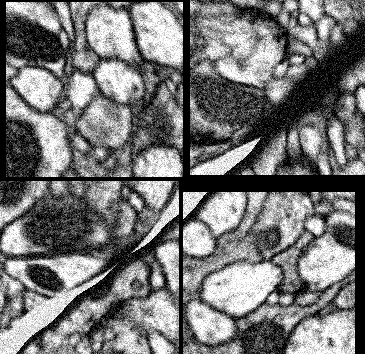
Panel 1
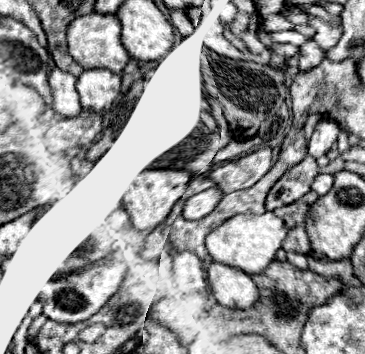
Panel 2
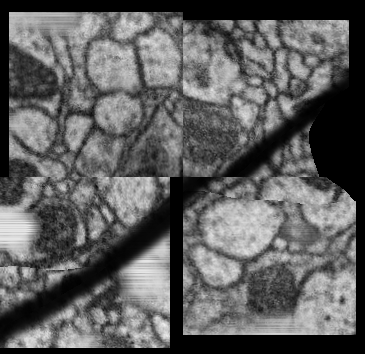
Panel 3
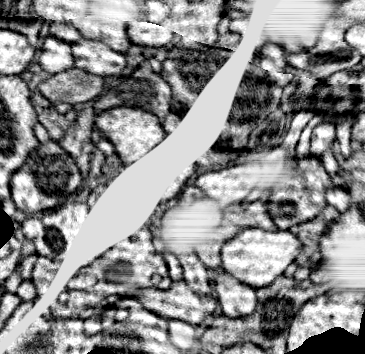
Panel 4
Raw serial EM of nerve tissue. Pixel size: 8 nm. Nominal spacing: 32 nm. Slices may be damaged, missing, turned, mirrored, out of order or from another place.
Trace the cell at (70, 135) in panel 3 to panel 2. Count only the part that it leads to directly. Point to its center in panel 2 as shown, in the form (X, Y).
(67, 101)

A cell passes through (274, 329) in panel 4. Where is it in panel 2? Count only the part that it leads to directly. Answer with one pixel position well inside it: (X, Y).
(286, 293)

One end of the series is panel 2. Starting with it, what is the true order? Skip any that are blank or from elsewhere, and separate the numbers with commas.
2, 4, 1, 3

